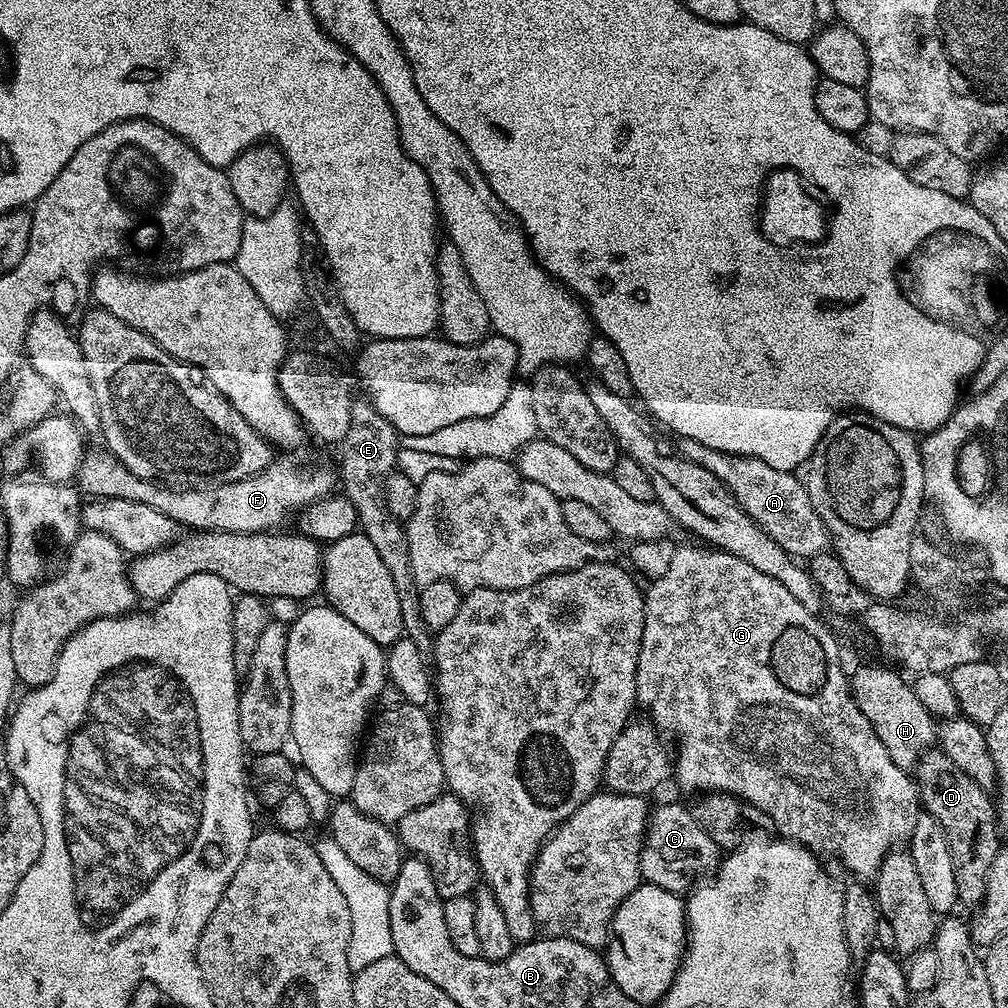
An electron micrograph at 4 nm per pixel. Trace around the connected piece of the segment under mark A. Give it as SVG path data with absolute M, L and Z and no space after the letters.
M681 439L679 451L687 460L693 460L698 466L710 470L714 478L728 487L728 492L736 499L740 509L753 520L759 528L764 528L782 550L797 558L811 558L829 547L828 532L824 528L822 518L814 510L810 502L810 494L803 479L799 475L782 470L774 470L774 466L766 466L753 456L732 456L728 452L710 450L693 440Z

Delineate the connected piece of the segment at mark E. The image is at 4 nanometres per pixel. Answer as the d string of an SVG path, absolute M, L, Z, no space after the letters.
M364 402L358 410L350 414L350 426L346 434L338 441L340 448L340 468L338 480L342 485L342 494L356 511L359 531L363 532L382 562L386 562L386 570L390 570L390 578L394 578L394 590L398 590L398 606L402 606L402 622L404 636L418 646L425 654L434 648L434 636L422 622L422 610L419 606L420 594L418 585L412 581L410 574L410 550L406 528L395 516L389 514L384 506L384 480L396 468L396 454L401 449L401 437L394 425L386 422L382 414L378 414L371 404Z

